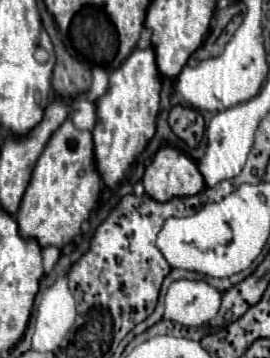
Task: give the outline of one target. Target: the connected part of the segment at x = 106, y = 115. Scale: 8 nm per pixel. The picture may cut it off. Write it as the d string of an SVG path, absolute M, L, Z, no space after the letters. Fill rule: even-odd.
M153 47L145 51L135 49L109 77L109 91L97 101L97 125L93 129L95 141L95 167L107 187L123 183L133 167L139 153L145 151L147 143L155 135L155 119L159 113L159 93L163 79L157 71Z

